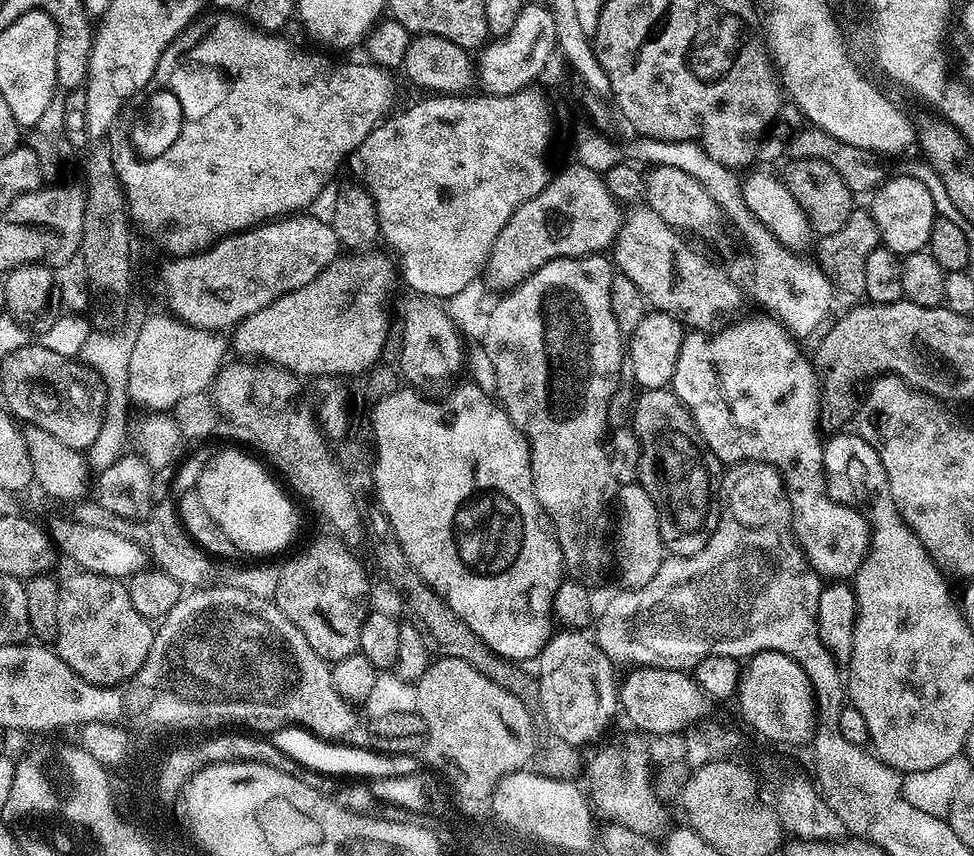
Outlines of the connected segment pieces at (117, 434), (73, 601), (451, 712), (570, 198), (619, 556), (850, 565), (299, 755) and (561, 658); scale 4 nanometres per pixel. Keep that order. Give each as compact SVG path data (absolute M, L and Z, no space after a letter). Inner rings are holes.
M92 330L86 338L86 344L82 346L78 355L83 363L93 368L104 380L104 387L108 389L108 409L104 412L104 422L98 438L92 447L87 449L86 457L93 469L103 470L111 466L118 457L125 455L124 443L129 443L130 428L128 432L128 371L130 370L130 354L134 350L136 332L130 330L123 334L111 334ZM124 335L125 336L120 336Z
M78 570L69 580L62 580L57 602L54 635L56 655L66 662L79 676L91 684L101 686L119 686L125 680L136 676L148 657L152 655L153 644L156 641L153 621L148 620L138 610L134 610L134 602L130 602L127 583L121 582L115 576L103 576L97 572Z
M447 658L429 663L428 669L414 690L417 704L415 707L428 727L426 743L423 745L425 762L434 771L444 775L445 782L452 787L452 792L456 795L454 798L456 806L471 811L487 809L498 782L512 772L527 769L535 757L538 740L536 741L536 732L532 729L532 716L528 713L531 712L529 705L514 698L514 694L498 686L498 682L474 670L474 666L461 660Z
M575 162L569 163L569 168L564 168L560 173L553 175L548 185L537 196L530 198L506 222L502 234L496 239L496 245L488 260L486 280L500 290L508 290L520 284L527 276L532 276L542 266L546 266L551 260L561 260L567 256L591 256L603 253L613 247L616 235L622 223L621 205L608 188L603 175L586 166Z
M622 484L618 488L618 512L620 525L614 528L614 564L620 567L620 580L625 589L635 590L646 586L658 566L666 559L666 549L660 533L660 511L648 491L639 484Z
M775 318L767 319L746 320L743 324L711 334L704 330L689 331L672 375L671 391L687 406L708 449L725 465L739 464L741 460L761 460L784 473L784 485L792 503L794 538L799 541L812 568L824 578L855 577L868 554L870 529L861 512L855 512L845 504L836 504L828 496L828 483L824 481L822 432L818 427L821 389L817 371L813 361L800 353L800 344L784 325Z
M281 725L275 729L274 734L271 733L270 739L272 745L279 749L280 752L291 762L294 761L310 770L320 772L322 774L336 774L338 776L352 776L348 778L357 778L360 780L375 780L381 778L401 777L413 771L414 766L411 763L411 757L393 756L376 751L375 749L358 746L348 746L346 742L335 742L325 740L310 732L307 728L301 728L299 725Z
M563 629L553 633L537 657L536 666L540 670L539 711L544 711L544 720L552 727L551 731L566 742L585 746L607 730L616 712L618 716L618 676L616 680L612 673L614 662L585 631ZM579 632L578 642L566 640L570 636L577 636ZM554 644L562 648L552 648Z

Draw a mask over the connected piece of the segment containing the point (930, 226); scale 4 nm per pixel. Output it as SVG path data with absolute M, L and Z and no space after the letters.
M907 174L887 180L879 185L875 193L876 201L870 205L876 225L880 227L883 247L897 254L925 251L929 247L938 219L936 203L930 190L926 190L922 182L910 178Z

